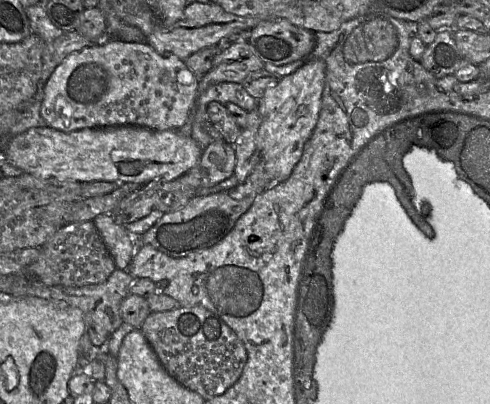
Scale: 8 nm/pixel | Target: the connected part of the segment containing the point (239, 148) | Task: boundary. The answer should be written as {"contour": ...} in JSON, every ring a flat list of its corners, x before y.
{"contour":[[257,108,248,112,247,124,242,128,239,138,234,143,236,155,234,174,212,187,199,187,196,191,196,196,206,196,226,191,246,180,253,168,260,162,258,132,261,123,262,117]]}

